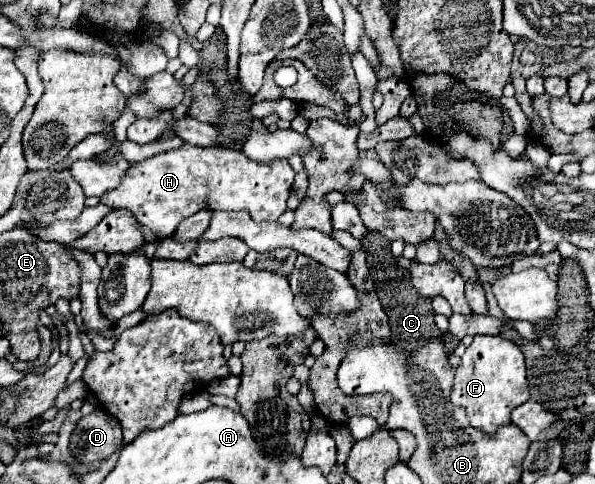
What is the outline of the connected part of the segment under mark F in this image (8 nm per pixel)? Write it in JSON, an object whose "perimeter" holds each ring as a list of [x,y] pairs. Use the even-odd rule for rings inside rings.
{"perimeter":[[[475,336],[473,344],[465,350],[463,358],[461,358],[461,364],[457,368],[457,374],[455,374],[455,384],[453,384],[453,392],[451,392],[451,402],[455,406],[461,406],[465,408],[467,412],[467,418],[469,418],[469,424],[473,428],[479,428],[487,434],[493,434],[499,426],[503,424],[509,424],[509,416],[511,416],[511,410],[517,408],[519,404],[527,402],[529,400],[529,386],[527,386],[527,376],[525,376],[525,358],[523,358],[523,352],[521,348],[503,338],[503,336]]]}

